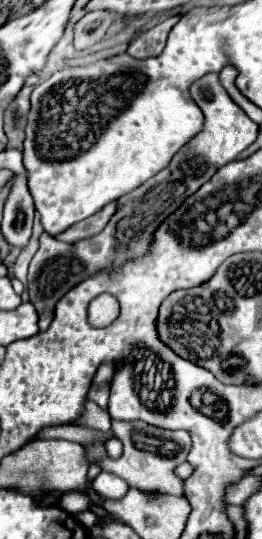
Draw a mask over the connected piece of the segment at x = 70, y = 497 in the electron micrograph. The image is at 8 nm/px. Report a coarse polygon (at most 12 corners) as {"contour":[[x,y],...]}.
{"contour":[[84,490],[64,492],[60,506],[70,514],[84,512],[92,500]]}

